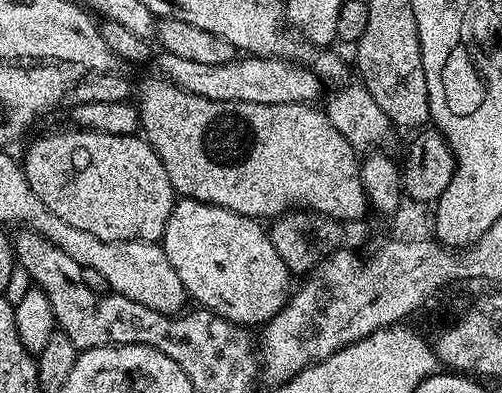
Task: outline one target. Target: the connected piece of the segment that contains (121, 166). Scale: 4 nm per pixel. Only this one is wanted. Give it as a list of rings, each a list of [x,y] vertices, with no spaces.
[[[70,128],[64,134],[47,134],[39,138],[21,158],[23,176],[29,188],[65,224],[93,232],[110,242],[153,242],[163,237],[177,195],[155,149],[135,134],[108,134],[105,130]]]

